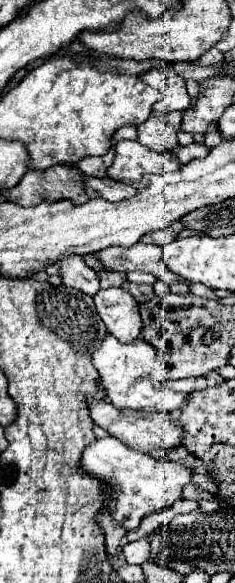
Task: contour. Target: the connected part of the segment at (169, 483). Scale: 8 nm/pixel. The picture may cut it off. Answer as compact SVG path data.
M113 436L97 438L93 444L89 444L83 450L79 464L81 472L95 476L107 484L107 508L119 512L119 516L115 516L115 522L121 524L127 532L135 530L141 518L169 508L175 500L181 500L181 490L191 480L191 468L155 458L145 452L137 452Z

